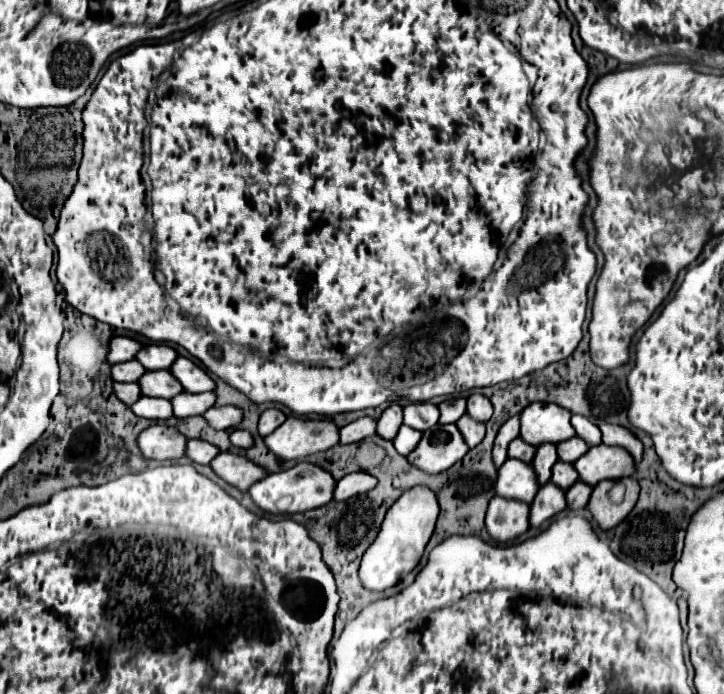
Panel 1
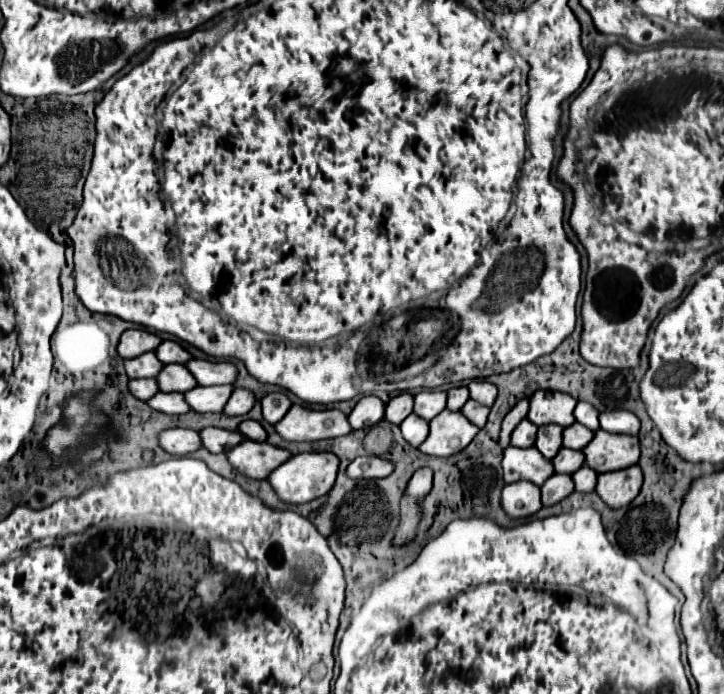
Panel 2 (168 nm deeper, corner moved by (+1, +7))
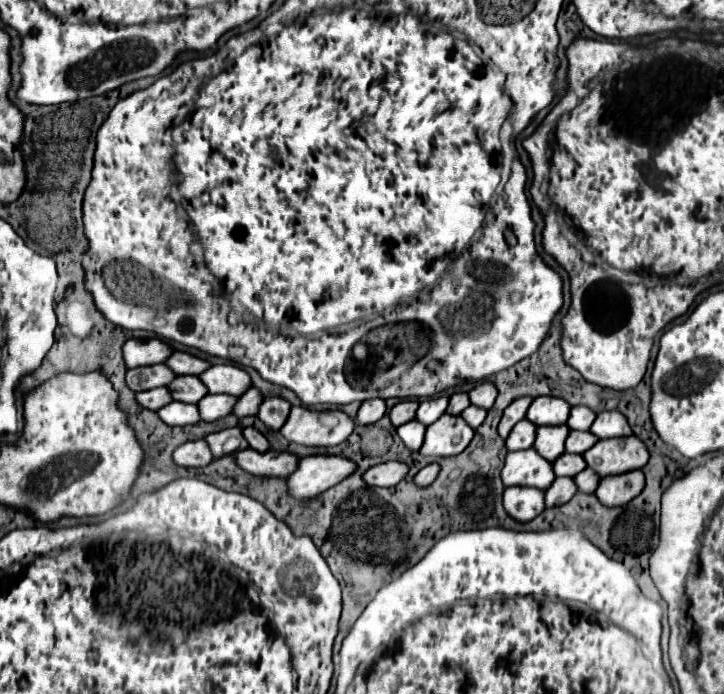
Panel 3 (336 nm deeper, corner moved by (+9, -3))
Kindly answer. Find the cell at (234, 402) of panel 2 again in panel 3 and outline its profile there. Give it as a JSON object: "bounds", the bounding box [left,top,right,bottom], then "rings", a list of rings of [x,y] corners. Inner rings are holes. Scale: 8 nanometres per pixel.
{"bounds":[233,388,263,418],"rings":[[[249,388],[243,396],[239,396],[237,398],[237,402],[235,402],[235,406],[233,406],[233,416],[237,416],[237,418],[245,418],[245,416],[255,416],[255,412],[259,410],[259,404],[263,402],[263,398],[261,398],[261,394],[259,394],[259,390],[257,388]]]}

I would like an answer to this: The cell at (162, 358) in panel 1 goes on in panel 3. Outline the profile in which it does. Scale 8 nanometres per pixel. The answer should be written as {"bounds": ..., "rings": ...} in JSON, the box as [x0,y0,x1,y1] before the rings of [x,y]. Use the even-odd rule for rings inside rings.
{"bounds":[165,352,209,374],"rings":[[[173,352],[167,360],[165,360],[167,368],[171,368],[175,374],[201,374],[203,370],[209,368],[209,364],[197,356],[191,356],[187,352]]]}

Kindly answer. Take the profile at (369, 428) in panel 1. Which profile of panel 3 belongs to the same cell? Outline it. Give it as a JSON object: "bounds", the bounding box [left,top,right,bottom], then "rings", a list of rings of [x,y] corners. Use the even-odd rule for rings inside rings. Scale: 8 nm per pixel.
{"bounds":[355,398,385,426],"rings":[[[373,398],[373,400],[365,400],[355,416],[355,426],[367,426],[367,424],[375,424],[381,416],[385,414],[385,400],[381,398]]]}

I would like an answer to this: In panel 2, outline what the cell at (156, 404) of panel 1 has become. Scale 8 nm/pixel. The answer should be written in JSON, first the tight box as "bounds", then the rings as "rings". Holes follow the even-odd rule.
{"bounds":[147,392,191,414],"rings":[[[157,392],[151,400],[147,400],[147,404],[163,414],[187,414],[191,410],[191,406],[187,406],[185,402],[185,394],[181,392]]]}

